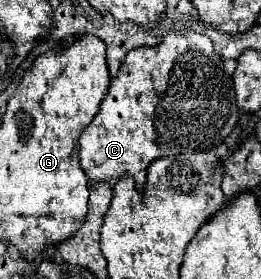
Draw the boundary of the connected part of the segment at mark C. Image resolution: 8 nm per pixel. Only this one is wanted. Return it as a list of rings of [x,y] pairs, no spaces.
[[[191,29],[171,31],[159,45],[135,47],[123,59],[117,77],[111,81],[111,87],[101,101],[99,113],[79,137],[81,167],[93,181],[115,181],[123,173],[129,173],[135,179],[135,187],[141,191],[147,167],[153,159],[193,151],[211,151],[229,137],[237,119],[239,107],[235,101],[233,79],[223,71],[223,59],[215,57],[211,39]]]

